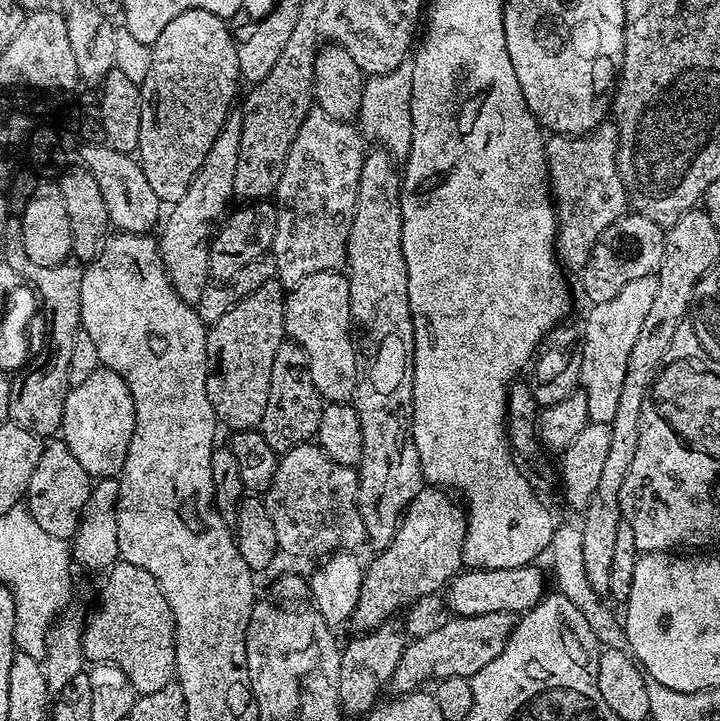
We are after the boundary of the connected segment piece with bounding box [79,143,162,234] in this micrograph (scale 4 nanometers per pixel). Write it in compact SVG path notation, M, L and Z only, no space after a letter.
M81 143L79 147L79 163L88 168L90 174L94 174L94 179L98 181L98 190L102 190L102 202L106 202L109 225L122 232L151 233L161 223L162 202L158 194L154 194L150 182L146 182L146 174L142 174L139 159L135 155L109 148L105 143Z

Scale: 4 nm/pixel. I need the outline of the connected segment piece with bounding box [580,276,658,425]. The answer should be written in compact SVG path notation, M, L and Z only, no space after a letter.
M655 276L646 278L634 278L634 282L626 282L610 302L591 305L587 310L588 321L582 324L582 343L584 353L582 354L582 370L580 371L580 388L586 394L586 406L588 407L588 418L593 424L611 425L614 413L618 407L618 397L622 395L622 381L626 379L626 366L630 362L630 350L634 346L638 334L642 331L642 321L654 302L654 293L658 290L658 282Z

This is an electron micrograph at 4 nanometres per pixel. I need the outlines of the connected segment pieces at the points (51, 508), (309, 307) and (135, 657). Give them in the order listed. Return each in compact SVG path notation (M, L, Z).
M52 438L44 444L42 458L38 458L38 466L34 466L34 474L30 474L30 486L26 503L34 522L56 538L71 541L79 526L80 516L86 500L90 496L94 480L82 470L78 458L70 454L70 446L62 438Z
M343 271L310 274L310 278L302 278L302 282L298 282L285 295L284 335L294 343L300 344L302 350L306 350L306 358L310 358L310 378L314 378L314 386L320 399L330 404L349 403L355 397L356 385L362 379L362 368L356 365L356 352L352 349L352 328L354 332L350 310L350 286Z
M117 559L106 575L108 581L100 592L100 605L83 625L85 661L117 664L122 674L130 678L137 694L154 694L154 690L162 690L162 686L173 683L176 674L176 623L170 602L166 602L166 594L162 594L154 574L142 570L142 566Z

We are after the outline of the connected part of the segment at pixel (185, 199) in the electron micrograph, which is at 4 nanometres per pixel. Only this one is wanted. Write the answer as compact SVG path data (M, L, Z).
M243 111L229 112L226 122L222 122L222 130L218 130L218 138L214 138L214 146L210 146L210 154L206 154L198 174L194 174L190 190L182 194L179 202L171 205L169 212L172 213L169 216L167 213L158 232L160 257L166 274L178 298L193 306L198 302L198 298L202 298L202 290L206 290L210 283L208 251L212 245L212 237L229 211L228 203L233 203L234 200L232 191L234 174L238 170L238 146L242 142L243 117Z

